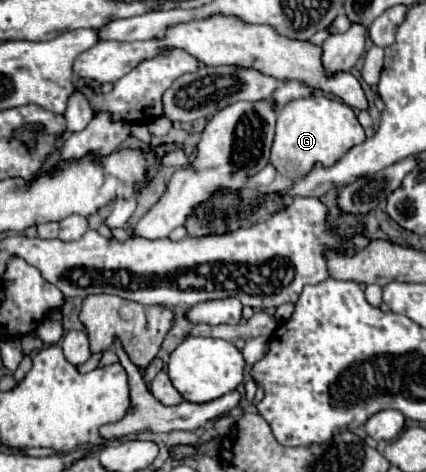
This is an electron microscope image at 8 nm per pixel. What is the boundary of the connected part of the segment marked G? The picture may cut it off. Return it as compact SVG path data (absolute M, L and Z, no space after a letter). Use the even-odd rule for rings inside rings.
M309 96L293 100L283 108L277 108L277 128L271 148L271 164L279 174L287 178L305 176L315 162L333 166L349 148L361 144L365 132L357 122L357 116L351 106L337 98L327 96Z

